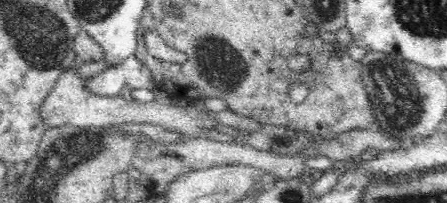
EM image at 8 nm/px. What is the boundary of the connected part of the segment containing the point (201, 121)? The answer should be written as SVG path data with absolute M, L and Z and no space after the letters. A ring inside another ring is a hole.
M78 65L72 69L67 69L41 104L40 117L42 117L42 123L48 128L61 125L94 128L117 126L123 123L152 123L153 125L162 125L173 133L180 133L187 140L205 138L209 131L223 132L227 130L223 125L217 123L217 120L207 110L197 110L193 105L179 106L157 100L150 102L128 101L120 94L103 96L91 93L86 88L87 79L84 80L77 76L77 70Z

